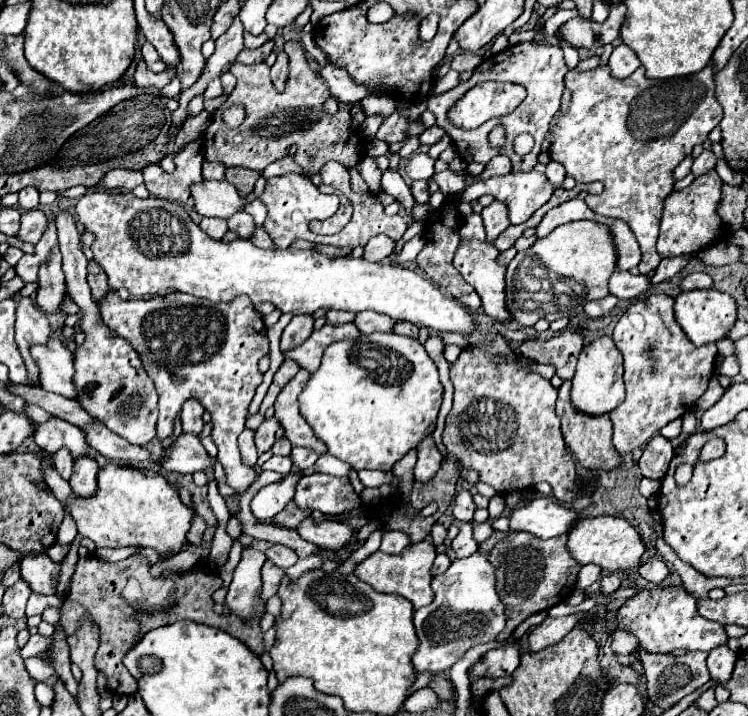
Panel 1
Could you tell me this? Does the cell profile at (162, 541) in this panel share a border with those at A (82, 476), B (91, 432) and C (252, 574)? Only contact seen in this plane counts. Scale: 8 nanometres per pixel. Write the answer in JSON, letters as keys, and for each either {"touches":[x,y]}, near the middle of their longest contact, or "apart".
{"A":{"touches":[95,490]},"B":{"touches":[123,463]},"C":"apart"}

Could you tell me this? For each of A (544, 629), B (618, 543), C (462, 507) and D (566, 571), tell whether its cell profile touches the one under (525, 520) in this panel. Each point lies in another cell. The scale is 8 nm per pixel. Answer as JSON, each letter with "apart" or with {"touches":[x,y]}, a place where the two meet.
{"A":"apart","B":{"touches":[573,524]},"C":"apart","D":{"touches":[536,535]}}

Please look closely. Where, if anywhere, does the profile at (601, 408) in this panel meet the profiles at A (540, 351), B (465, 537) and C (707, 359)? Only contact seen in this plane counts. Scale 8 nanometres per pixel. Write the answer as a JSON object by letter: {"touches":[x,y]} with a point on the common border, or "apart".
{"A":{"touches":[576,362]},"B":"apart","C":{"touches":[622,373]}}

